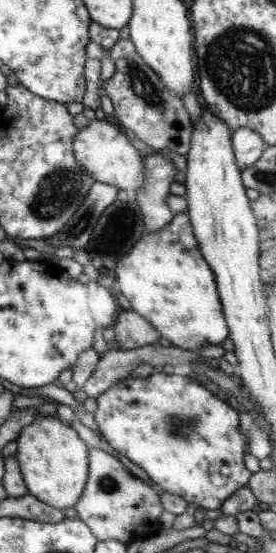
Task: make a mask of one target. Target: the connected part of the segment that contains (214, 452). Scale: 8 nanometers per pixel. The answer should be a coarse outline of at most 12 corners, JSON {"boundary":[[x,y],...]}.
{"boundary":[[195,378],[116,382],[110,447],[205,510],[255,476],[238,412]]}

